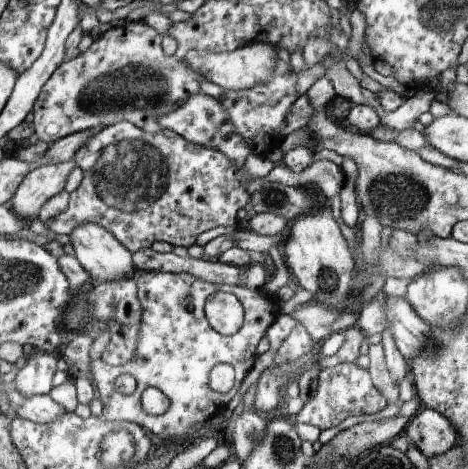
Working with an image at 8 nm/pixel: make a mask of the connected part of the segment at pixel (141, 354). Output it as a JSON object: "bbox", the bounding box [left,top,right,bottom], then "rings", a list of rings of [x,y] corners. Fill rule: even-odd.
{"bbox":[89,271,275,445],"rings":[[[153,271],[138,272],[137,296],[143,309],[141,330],[135,358],[130,364],[120,368],[110,368],[102,359],[102,354],[110,342],[108,325],[92,342],[89,351],[90,379],[95,386],[98,397],[104,405],[103,418],[106,421],[123,421],[138,424],[162,440],[174,439],[188,445],[186,436],[191,436],[198,424],[211,420],[216,412],[223,412],[235,404],[234,396],[246,376],[248,368],[256,360],[256,344],[266,334],[268,326],[275,320],[270,310],[275,304],[268,296],[260,296],[262,289],[252,291],[238,285],[218,285],[202,283],[187,273],[162,273]],[[223,291],[238,298],[242,304],[244,317],[242,327],[232,335],[220,335],[215,332],[205,318],[204,308],[209,295]],[[190,299],[194,308],[187,309]],[[219,363],[229,363],[235,369],[235,384],[228,393],[218,393],[208,385],[209,373]],[[128,372],[137,382],[134,396],[108,396],[108,382],[115,389],[114,381],[118,374]],[[149,387],[162,390],[169,399],[170,407],[165,414],[150,415],[144,411],[141,395]]]}

